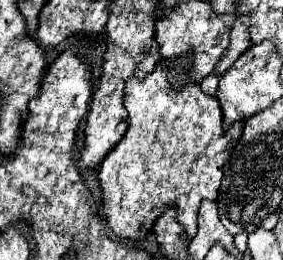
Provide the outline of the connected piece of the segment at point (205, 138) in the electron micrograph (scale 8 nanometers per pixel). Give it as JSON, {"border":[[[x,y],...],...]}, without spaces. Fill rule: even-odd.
{"border":[[[168,64],[156,66],[154,72],[150,72],[144,80],[128,78],[126,80],[126,92],[124,92],[124,108],[128,110],[128,132],[118,142],[118,146],[104,158],[100,164],[98,180],[100,180],[100,202],[102,202],[102,214],[110,226],[110,230],[124,242],[140,242],[146,238],[146,234],[154,228],[156,220],[168,210],[178,210],[178,224],[186,232],[186,242],[190,242],[196,234],[196,216],[202,200],[216,200],[218,186],[222,180],[222,168],[226,160],[230,158],[230,150],[234,148],[234,142],[238,140],[238,134],[242,134],[242,122],[236,122],[236,126],[230,126],[230,130],[222,130],[222,112],[216,98],[206,96],[200,90],[200,84],[186,82],[188,76],[176,72]],[[174,82],[178,82],[182,88],[176,90]]]}

